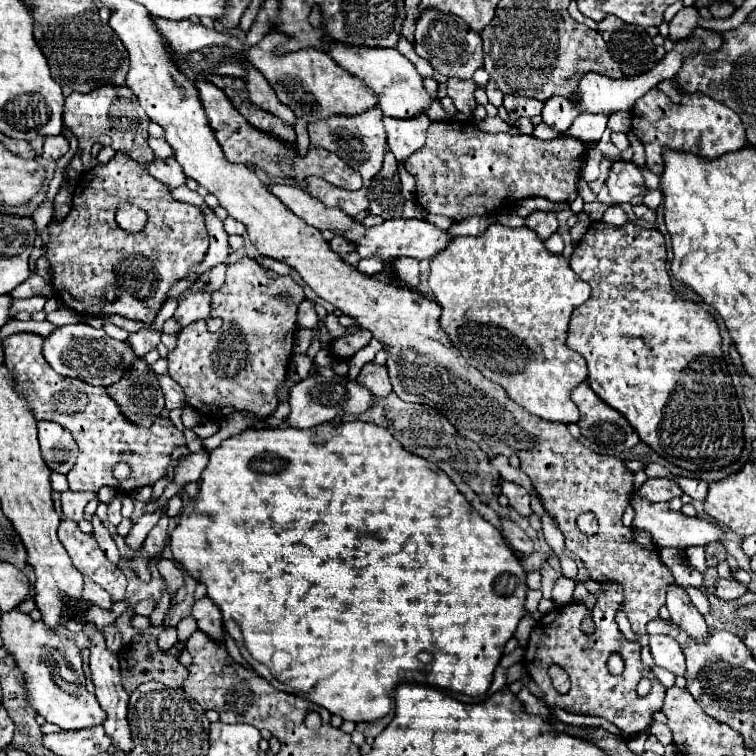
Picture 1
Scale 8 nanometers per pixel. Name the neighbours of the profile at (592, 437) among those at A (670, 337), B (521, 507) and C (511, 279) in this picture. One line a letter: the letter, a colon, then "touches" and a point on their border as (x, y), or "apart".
A: touches (614, 408)
B: apart
C: touches (574, 401)

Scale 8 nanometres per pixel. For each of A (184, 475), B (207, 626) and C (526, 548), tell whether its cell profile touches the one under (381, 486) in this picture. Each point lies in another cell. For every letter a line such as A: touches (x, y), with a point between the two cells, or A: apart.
A: touches (204, 467)
B: touches (217, 607)
C: touches (505, 538)

